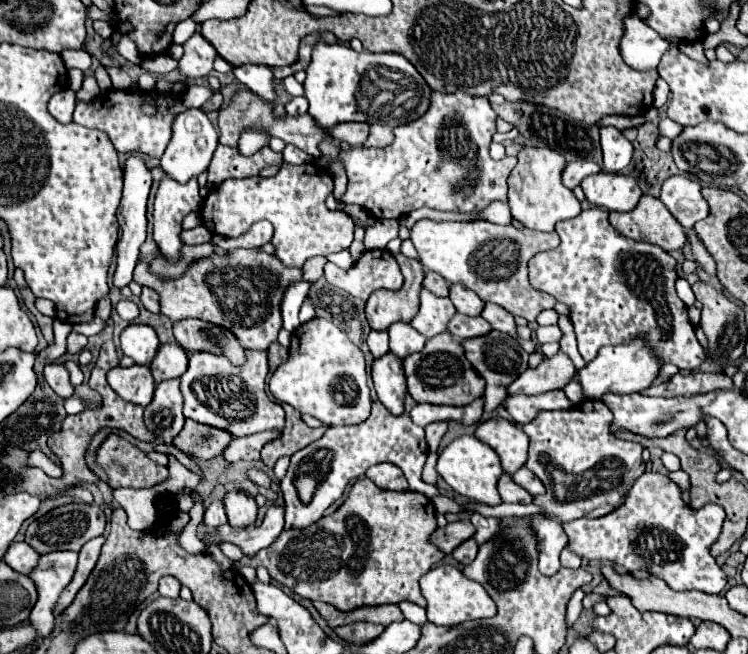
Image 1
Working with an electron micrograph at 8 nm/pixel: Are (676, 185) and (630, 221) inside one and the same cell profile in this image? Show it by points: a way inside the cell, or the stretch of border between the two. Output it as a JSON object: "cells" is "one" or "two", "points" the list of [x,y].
{"cells":"two","points":[[660,197],[661,202],[667,207],[667,210],[669,210],[669,212],[678,220],[678,223],[681,223],[682,227],[686,229]]}

